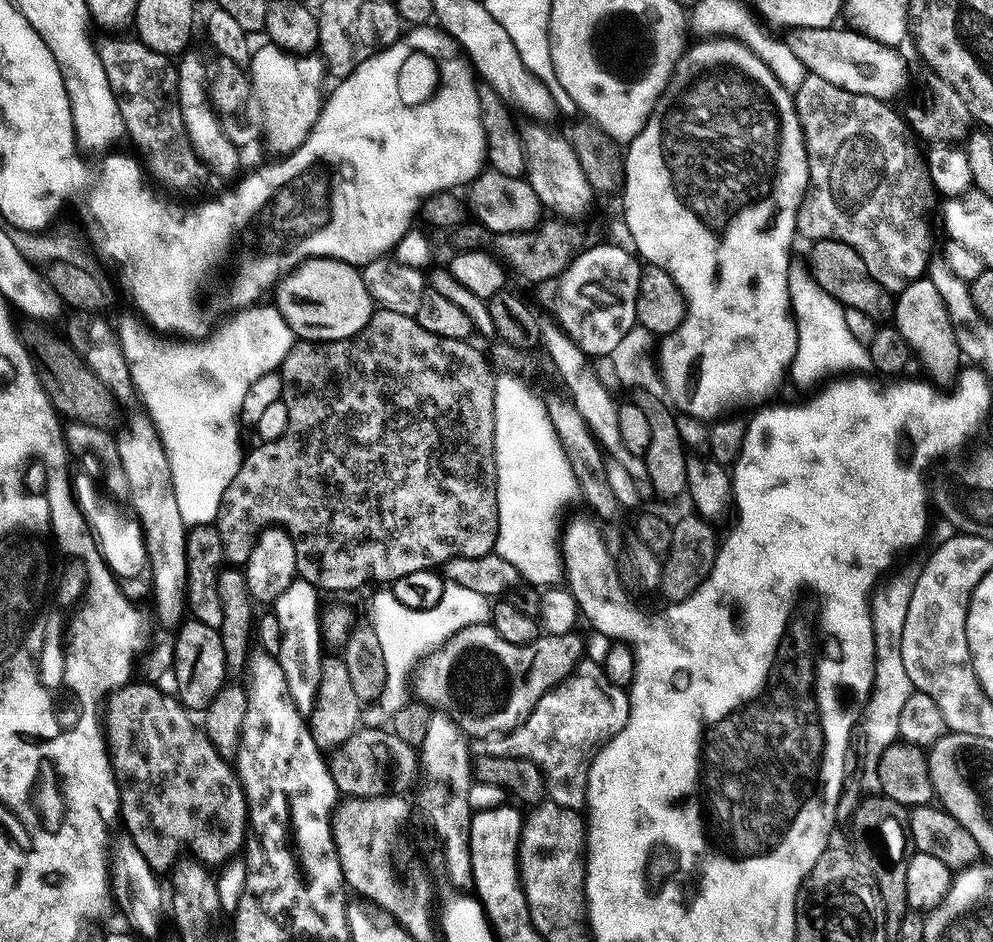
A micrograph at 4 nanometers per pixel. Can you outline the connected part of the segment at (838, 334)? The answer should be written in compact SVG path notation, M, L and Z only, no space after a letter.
M809 277L804 279L804 292L789 291L787 306L796 326L796 349L789 363L788 374L793 383L804 386L804 372L806 368L814 368L825 378L833 374L848 374L851 368L865 363L866 356L862 351L862 344L852 337L848 324L839 316L837 305L832 298L825 295L818 285Z

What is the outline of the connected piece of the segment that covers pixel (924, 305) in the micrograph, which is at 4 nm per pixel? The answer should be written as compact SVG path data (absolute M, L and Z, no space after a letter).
M917 278L899 289L897 296L900 297L896 300L896 321L894 321L896 335L906 345L907 351L909 353L912 351L920 359L921 366L929 372L927 375L937 385L947 385L944 383L947 382L948 375L950 375L949 380L953 375L952 368L959 364L962 348L957 337L955 340L944 326L946 325L946 313L931 279Z

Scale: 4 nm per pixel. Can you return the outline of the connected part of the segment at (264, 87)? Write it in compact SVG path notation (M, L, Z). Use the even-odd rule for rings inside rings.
M264 42L252 53L250 65L250 96L260 107L260 124L264 127L264 140L272 154L294 151L310 134L320 116L322 92L320 83L326 77L326 64L316 54L292 55L277 44Z

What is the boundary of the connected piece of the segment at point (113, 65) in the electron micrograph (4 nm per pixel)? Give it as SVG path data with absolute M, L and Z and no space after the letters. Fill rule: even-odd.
M124 34L105 35L104 41L96 44L96 52L100 55L106 76L110 78L110 86L116 95L118 110L122 114L122 122L127 139L133 140L142 148L151 166L159 174L161 180L176 192L192 192L204 184L206 169L200 163L200 158L192 148L186 134L186 126L182 122L182 110L178 102L178 74L177 65L171 59L154 50L150 50L138 38L127 40Z

